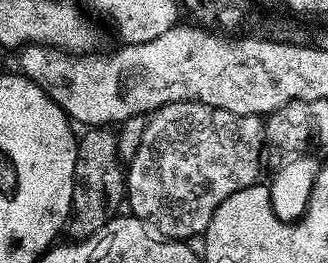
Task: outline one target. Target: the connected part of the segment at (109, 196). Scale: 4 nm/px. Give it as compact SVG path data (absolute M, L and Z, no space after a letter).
M91 128L78 139L73 168L73 200L71 216L65 227L72 239L93 236L111 221L113 212L125 202L125 166L117 152L116 131L111 128Z

